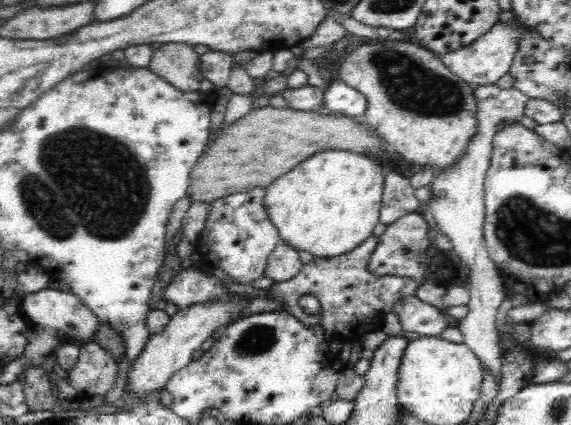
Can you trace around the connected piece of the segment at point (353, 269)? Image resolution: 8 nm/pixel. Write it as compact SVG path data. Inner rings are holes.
M376 236L365 239L358 247L344 255L333 258L314 258L301 267L298 275L286 283L273 283L268 287L266 298L281 304L278 311L284 311L302 322L306 328L314 328L318 323L325 329L329 338L350 338L354 343L360 343L360 338L366 333L382 330L388 313L401 299L414 296L419 284L410 277L377 276L366 270L370 254L376 247ZM304 293L315 295L322 306L321 316L310 316L298 306L298 297Z

